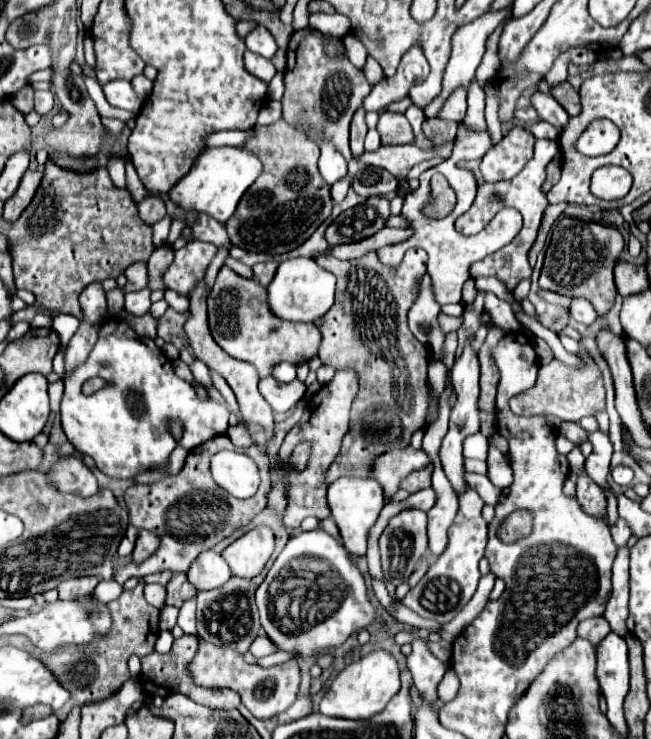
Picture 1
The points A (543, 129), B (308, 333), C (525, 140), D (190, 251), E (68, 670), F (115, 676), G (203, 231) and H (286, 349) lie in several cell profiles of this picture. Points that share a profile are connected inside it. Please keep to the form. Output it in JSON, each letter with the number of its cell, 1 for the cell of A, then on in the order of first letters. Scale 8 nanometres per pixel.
{"A":1,"B":2,"C":3,"D":4,"E":5,"F":5,"G":6,"H":2}

